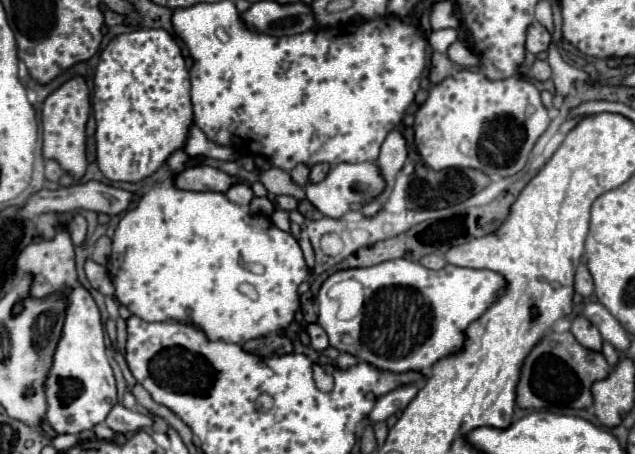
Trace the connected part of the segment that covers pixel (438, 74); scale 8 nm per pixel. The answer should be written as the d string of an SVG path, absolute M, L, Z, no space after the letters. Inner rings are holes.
M432 53L432 67L430 67L430 83L440 83L444 77L452 73L452 61L444 53Z

